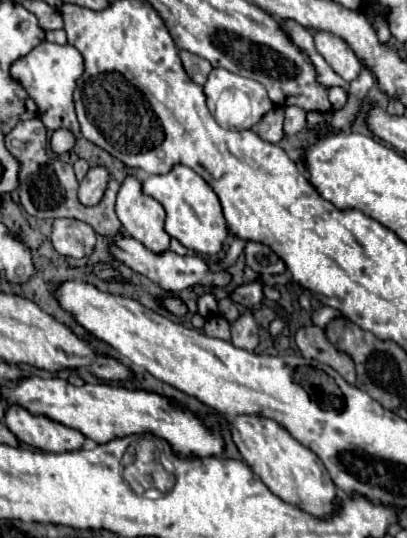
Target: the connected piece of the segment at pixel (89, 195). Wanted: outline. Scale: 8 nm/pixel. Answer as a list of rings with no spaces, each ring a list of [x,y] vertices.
[[[92,167],[86,173],[84,181],[80,183],[80,191],[78,191],[80,201],[90,207],[96,205],[102,199],[108,181],[110,181],[110,171],[106,167]]]

